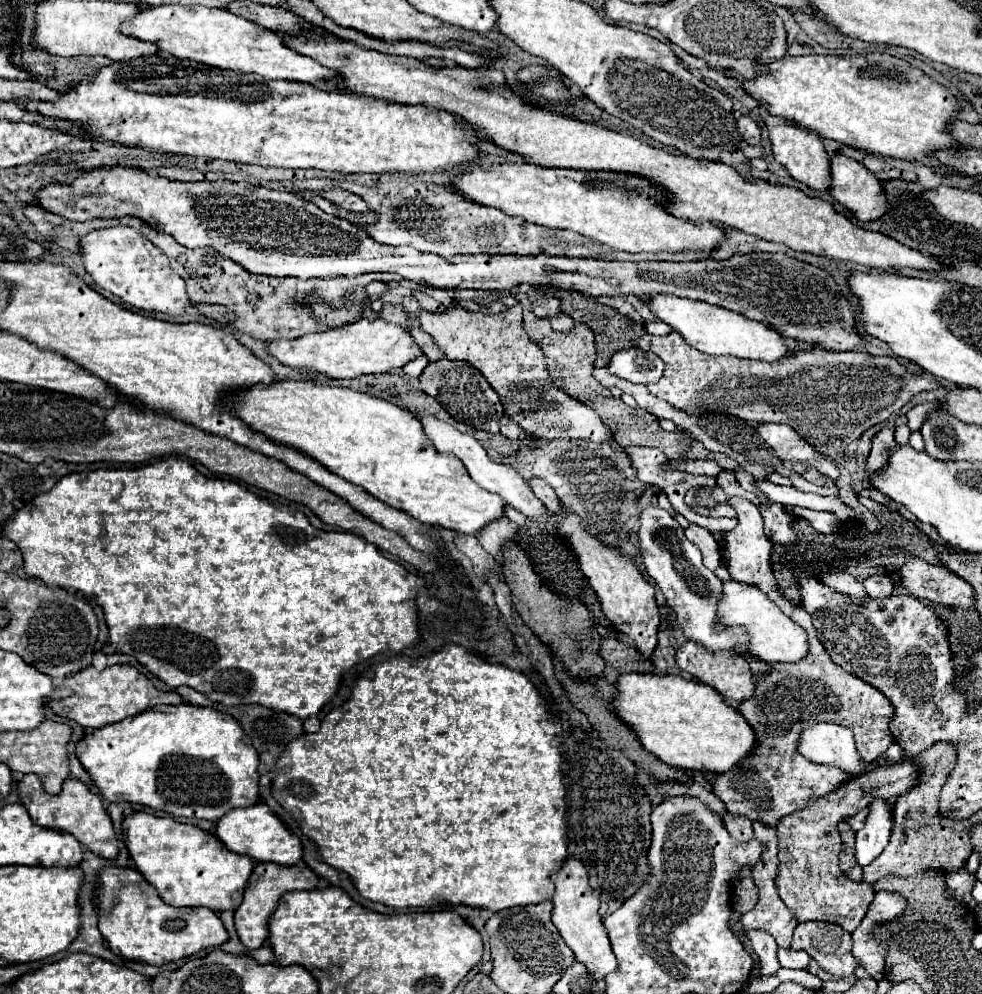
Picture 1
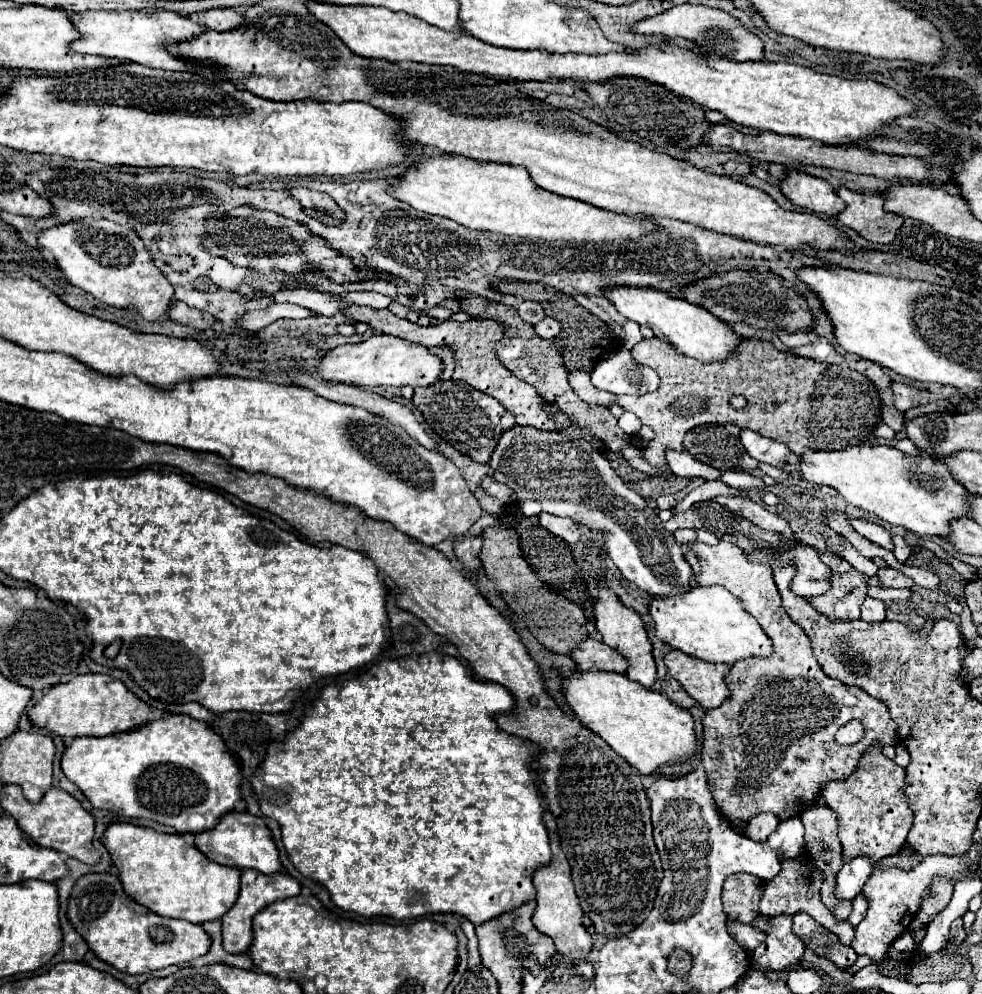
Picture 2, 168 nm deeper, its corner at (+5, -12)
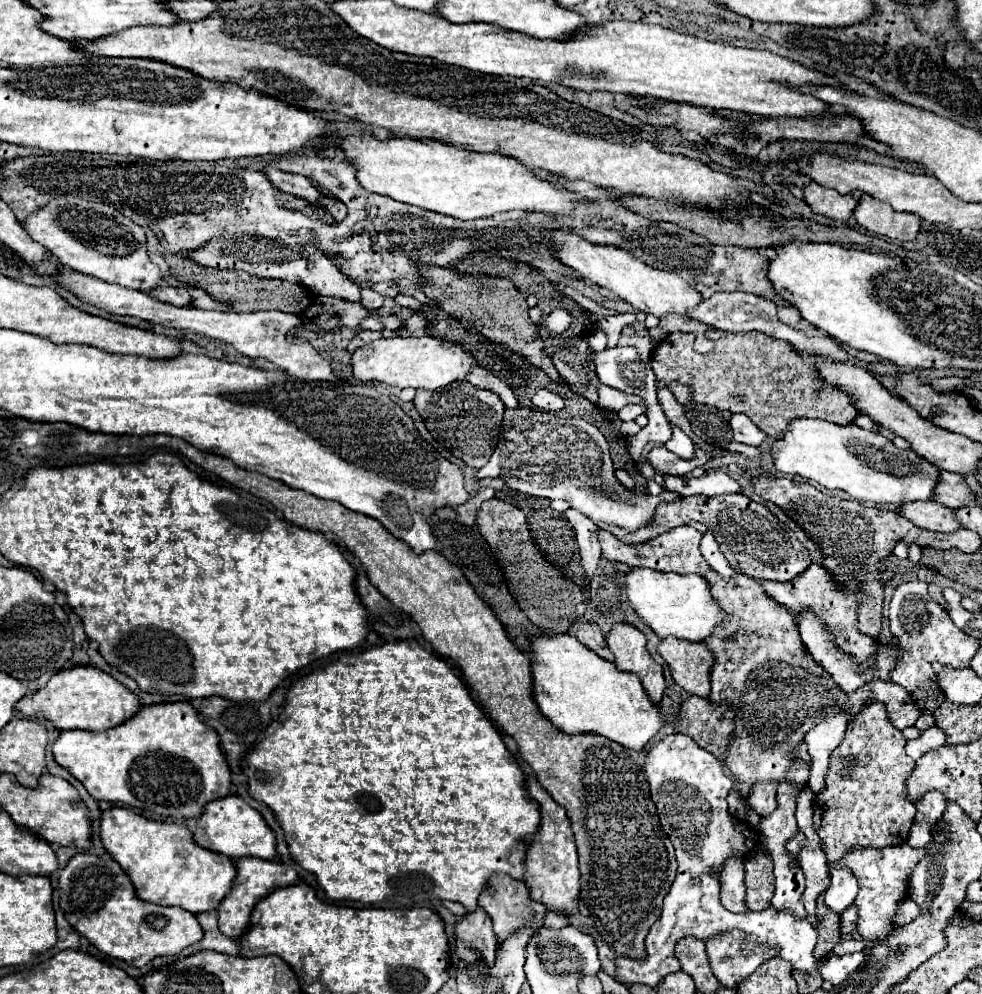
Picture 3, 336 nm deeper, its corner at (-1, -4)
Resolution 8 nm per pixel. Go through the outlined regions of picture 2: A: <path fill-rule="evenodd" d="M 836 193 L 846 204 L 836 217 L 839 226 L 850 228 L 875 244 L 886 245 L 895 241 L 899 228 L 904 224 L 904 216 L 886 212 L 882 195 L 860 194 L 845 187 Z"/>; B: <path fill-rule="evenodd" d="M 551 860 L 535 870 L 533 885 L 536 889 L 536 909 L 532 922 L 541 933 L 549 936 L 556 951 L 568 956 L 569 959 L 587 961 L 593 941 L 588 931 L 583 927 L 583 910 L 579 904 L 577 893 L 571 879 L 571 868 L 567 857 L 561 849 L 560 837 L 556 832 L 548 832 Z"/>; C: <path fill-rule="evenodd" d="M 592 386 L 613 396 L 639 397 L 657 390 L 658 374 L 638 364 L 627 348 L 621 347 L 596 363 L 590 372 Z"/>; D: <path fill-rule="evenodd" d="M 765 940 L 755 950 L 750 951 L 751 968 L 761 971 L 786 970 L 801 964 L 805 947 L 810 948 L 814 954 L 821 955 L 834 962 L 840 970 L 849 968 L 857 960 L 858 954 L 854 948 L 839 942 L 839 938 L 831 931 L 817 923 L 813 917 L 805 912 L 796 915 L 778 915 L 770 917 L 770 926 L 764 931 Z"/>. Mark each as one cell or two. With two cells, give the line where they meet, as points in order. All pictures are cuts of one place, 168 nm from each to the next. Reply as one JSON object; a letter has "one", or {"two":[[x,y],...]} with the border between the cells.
{"A":"one","B":"one","C":"one","D":{"two":[[792,917],[792,931],[806,946]]}}

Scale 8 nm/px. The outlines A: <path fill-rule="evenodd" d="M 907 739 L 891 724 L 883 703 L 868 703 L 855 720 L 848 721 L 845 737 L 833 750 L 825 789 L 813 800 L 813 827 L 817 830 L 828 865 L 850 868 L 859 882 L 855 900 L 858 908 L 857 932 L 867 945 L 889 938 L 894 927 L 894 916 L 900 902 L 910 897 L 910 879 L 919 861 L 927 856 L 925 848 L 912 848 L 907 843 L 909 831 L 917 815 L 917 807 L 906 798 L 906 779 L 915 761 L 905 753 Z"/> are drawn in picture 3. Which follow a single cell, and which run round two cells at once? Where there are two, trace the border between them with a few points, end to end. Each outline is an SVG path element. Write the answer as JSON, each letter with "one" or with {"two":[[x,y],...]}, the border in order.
{"A":{"two":[[906,843],[890,845],[881,849],[858,847],[849,851],[833,864]]}}

